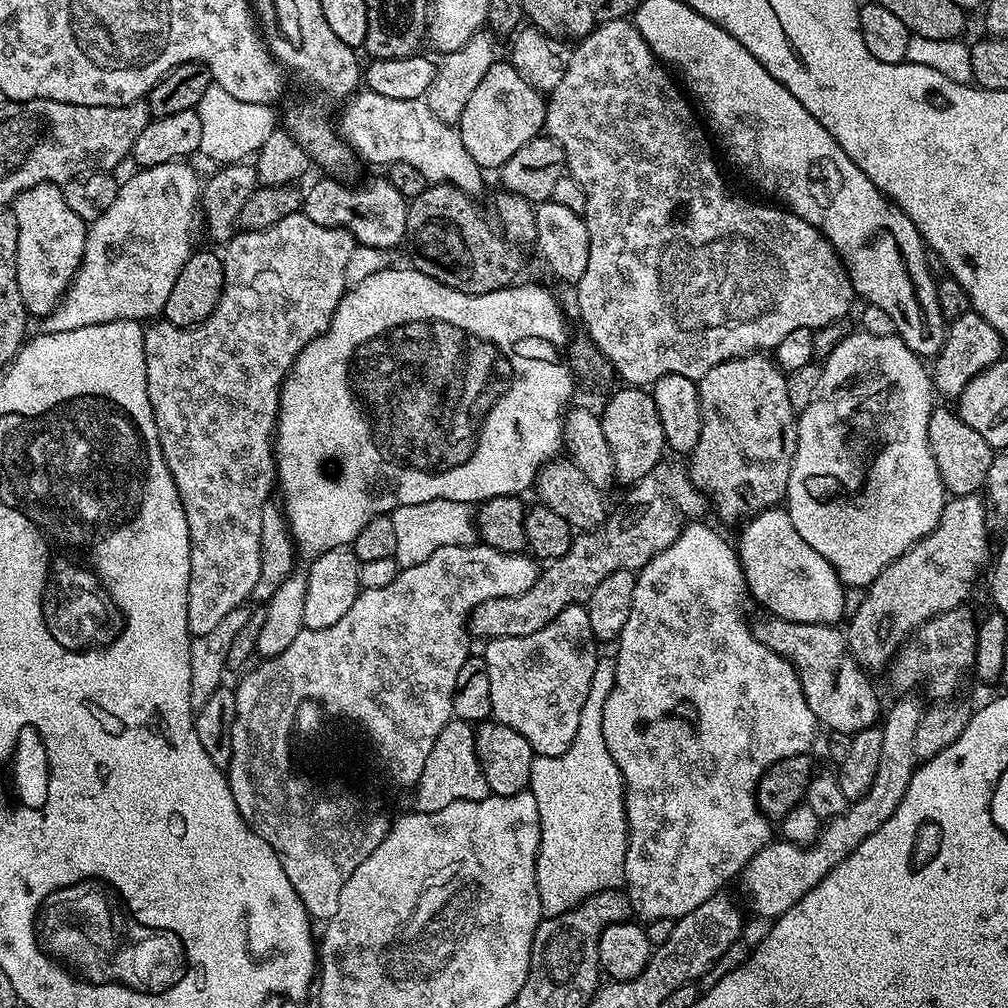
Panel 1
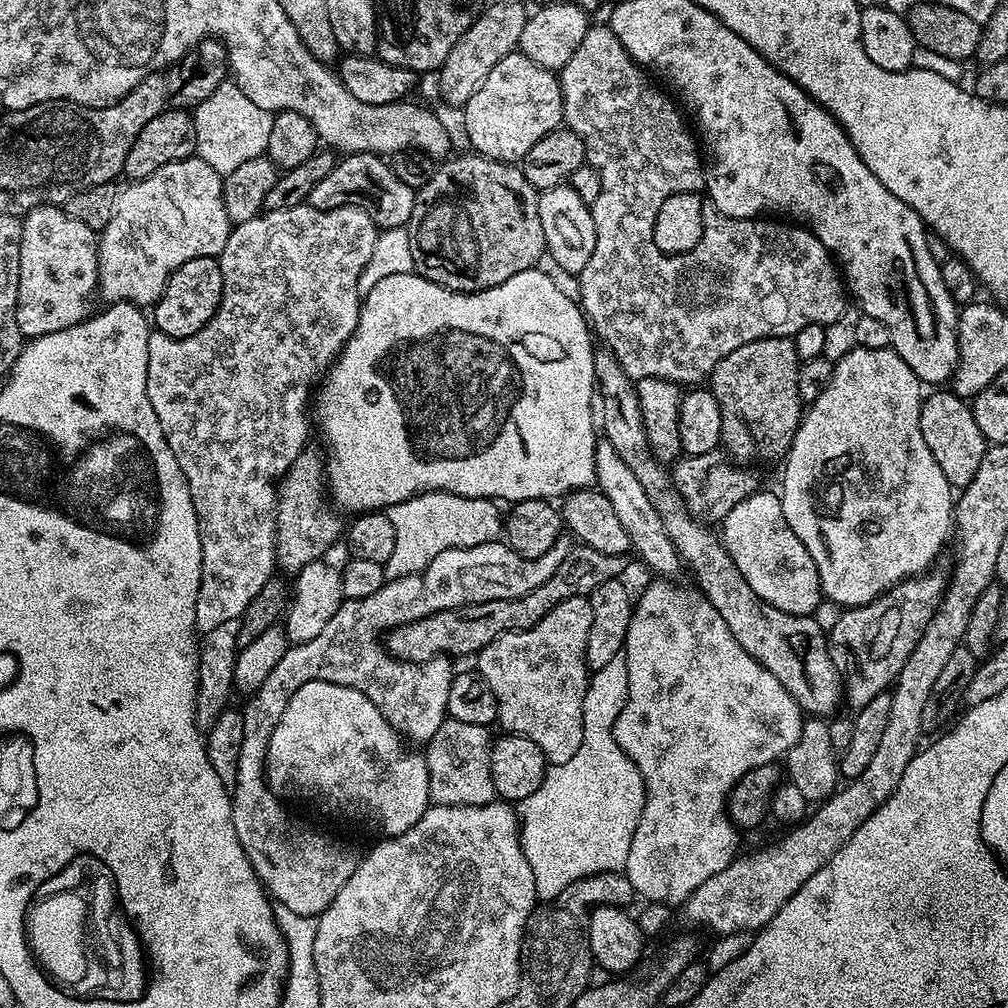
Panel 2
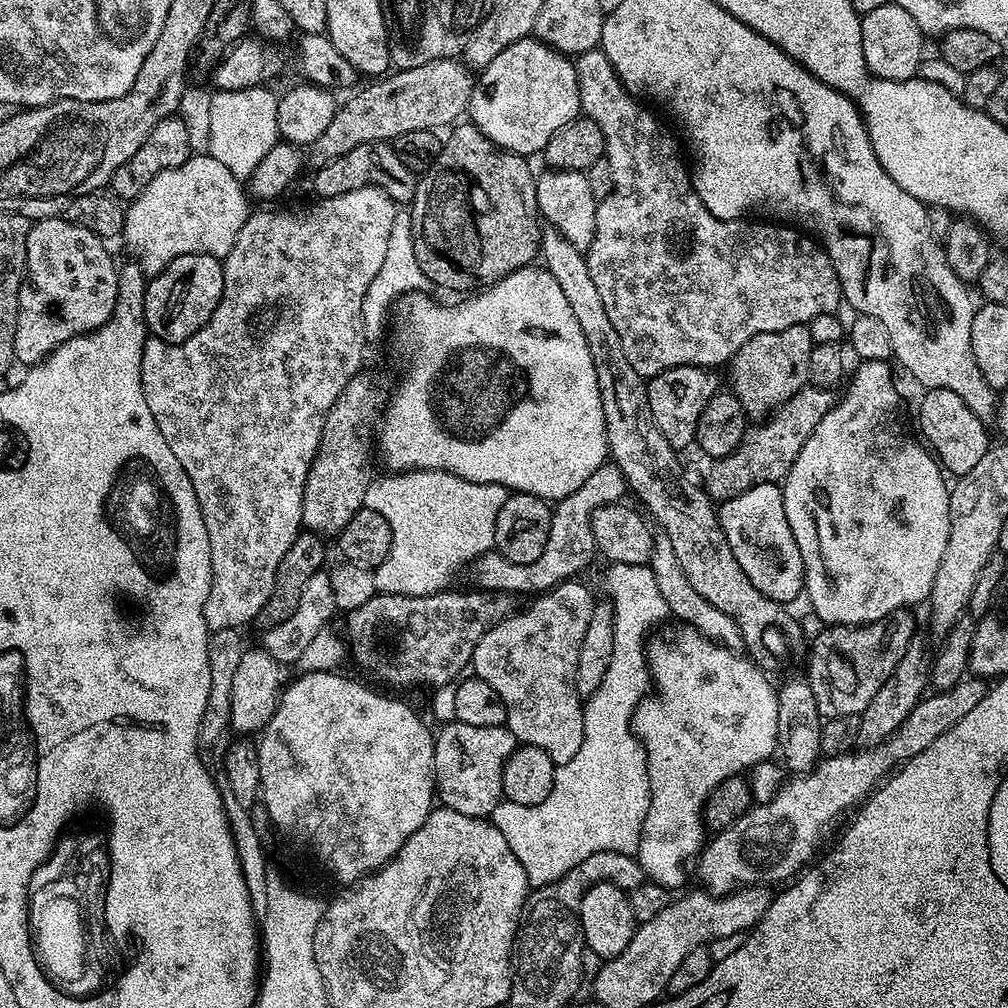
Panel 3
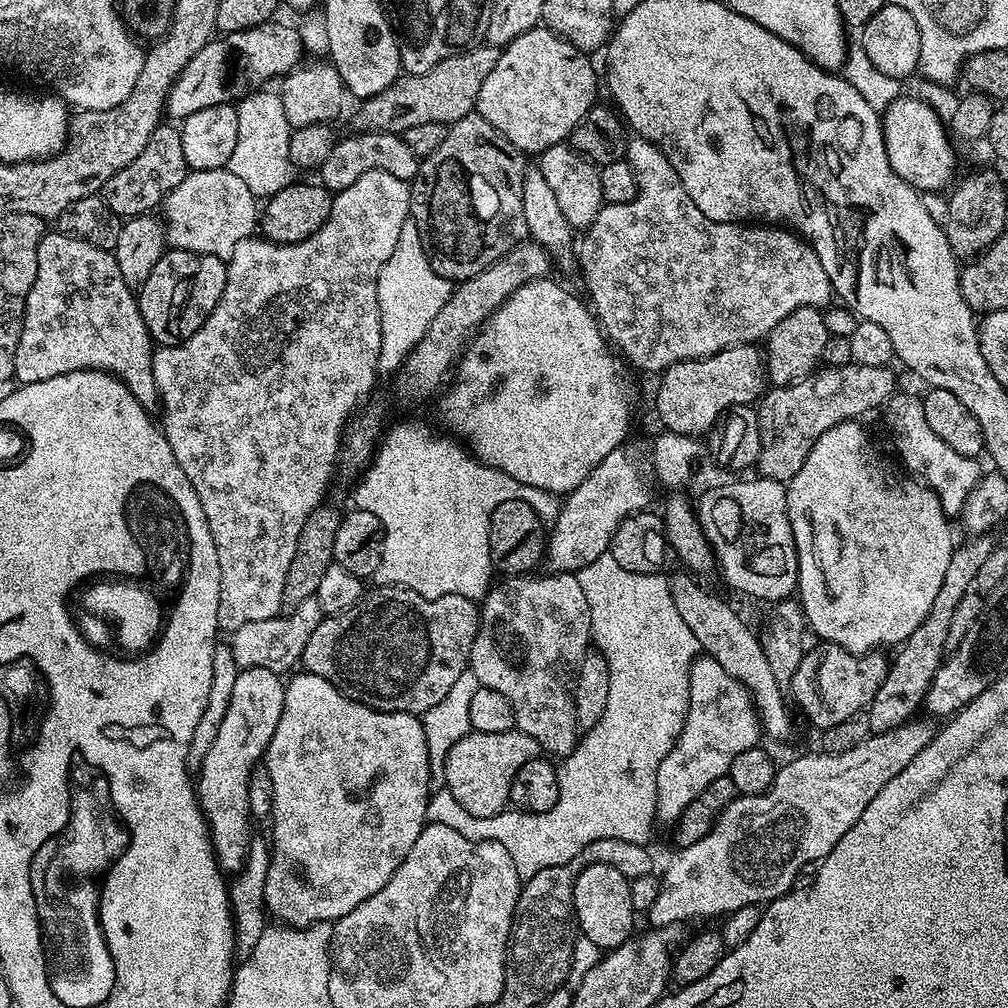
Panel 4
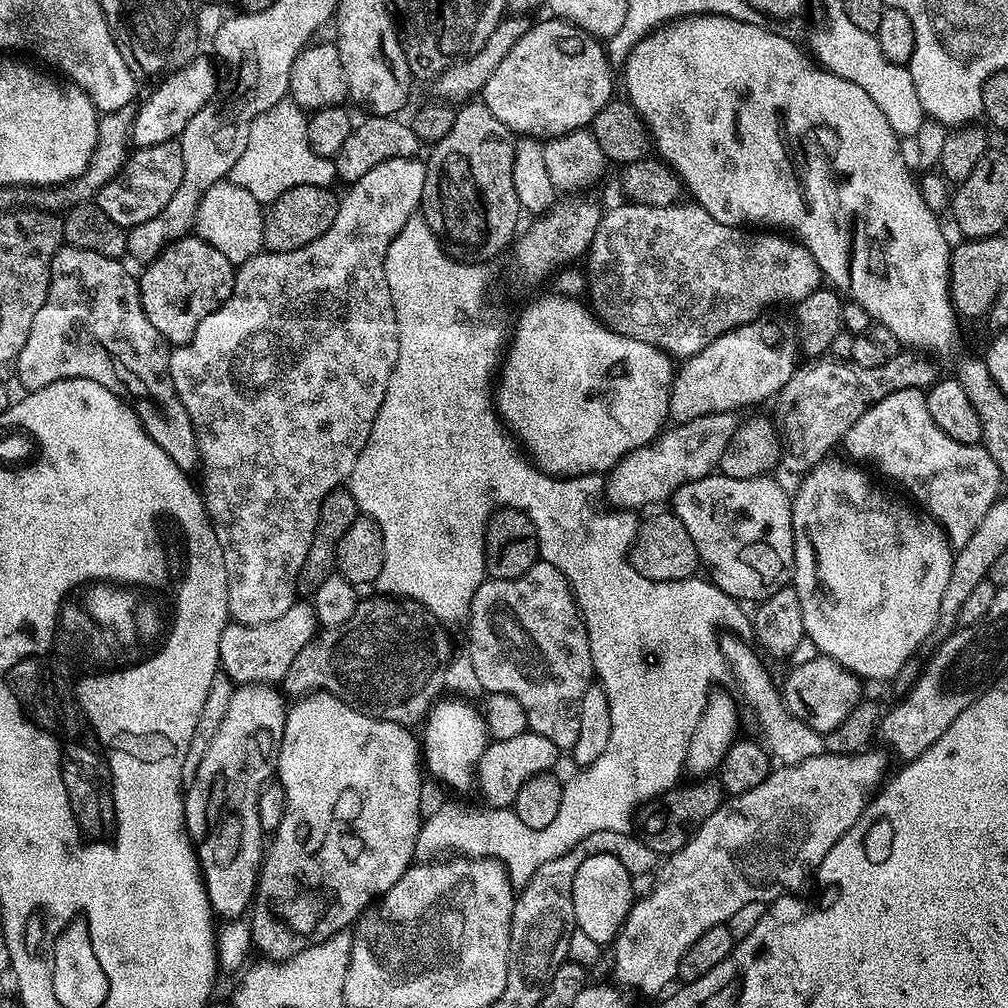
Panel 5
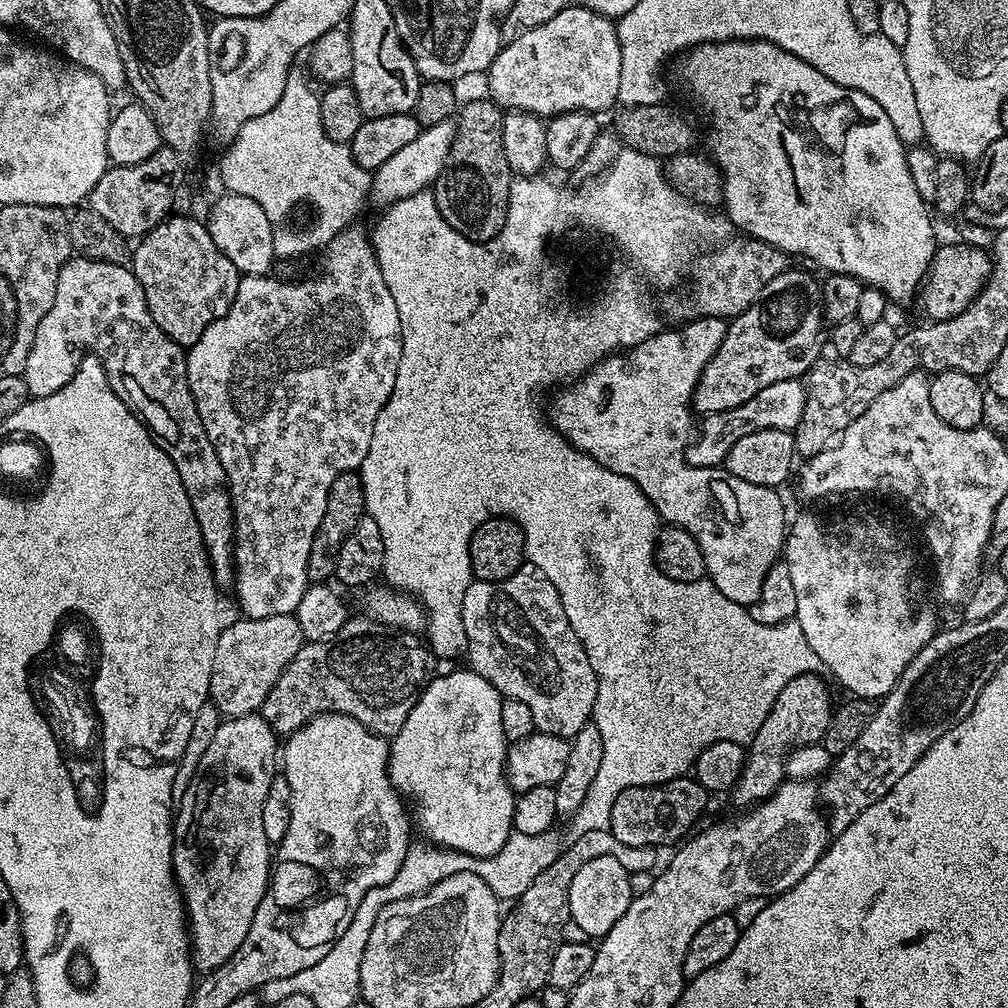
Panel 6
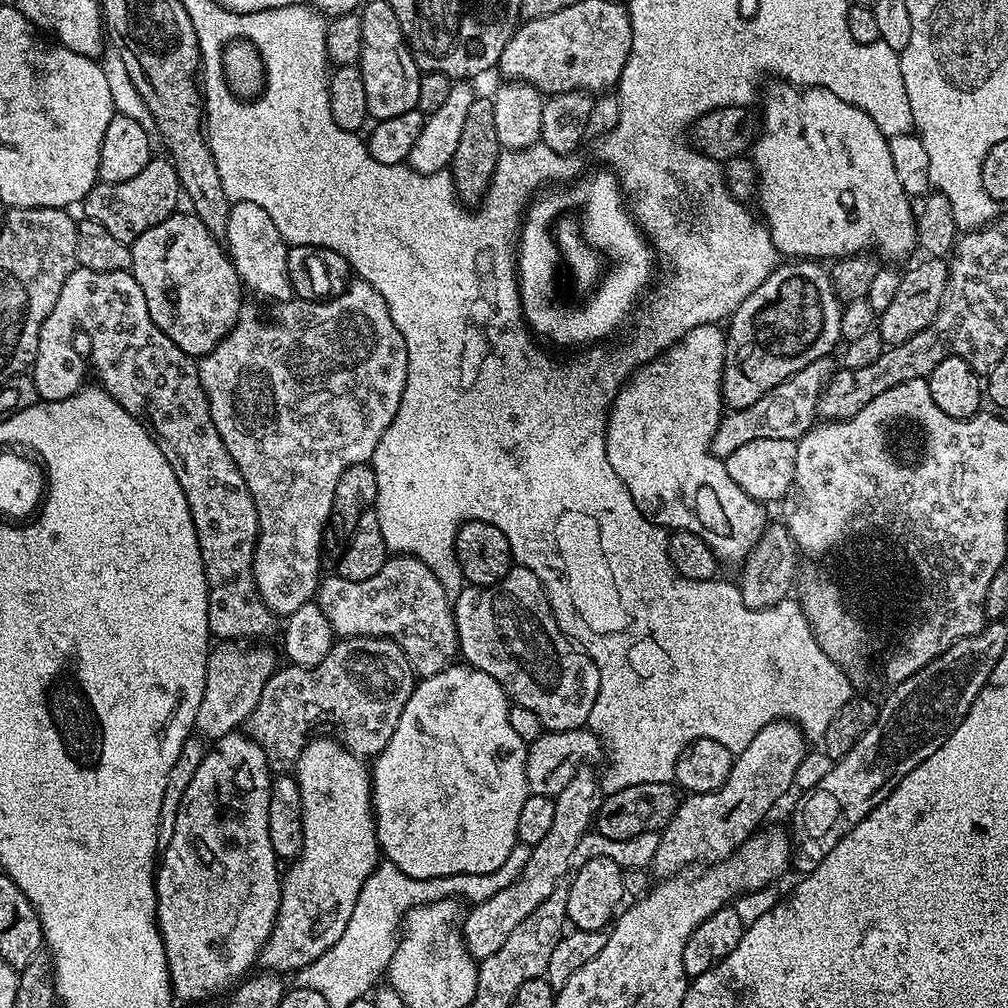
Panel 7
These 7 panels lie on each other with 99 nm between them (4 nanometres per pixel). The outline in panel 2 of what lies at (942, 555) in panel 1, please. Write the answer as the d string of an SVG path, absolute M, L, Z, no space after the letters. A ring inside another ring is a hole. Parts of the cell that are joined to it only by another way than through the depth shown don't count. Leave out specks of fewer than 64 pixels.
M933 566L919 576L911 576L900 584L895 584L883 596L857 608L845 608L830 628L830 644L833 649L841 648L852 659L856 680L843 681L843 699L859 710L879 692L889 691L899 676L906 658L922 638L930 622L934 609L947 588L950 576L940 566Z

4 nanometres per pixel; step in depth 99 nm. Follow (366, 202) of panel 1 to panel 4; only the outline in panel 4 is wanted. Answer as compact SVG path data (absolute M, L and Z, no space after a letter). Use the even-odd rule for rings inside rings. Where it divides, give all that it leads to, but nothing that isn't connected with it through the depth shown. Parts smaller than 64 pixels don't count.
M371 130L357 131L357 136L337 139L334 150L330 150L326 162L318 169L319 183L335 194L346 190L346 186L354 186L362 174L370 170L382 170L386 174L394 174L394 178L407 180L416 179L420 169L421 157L415 156L406 146L403 135L395 132L373 132Z

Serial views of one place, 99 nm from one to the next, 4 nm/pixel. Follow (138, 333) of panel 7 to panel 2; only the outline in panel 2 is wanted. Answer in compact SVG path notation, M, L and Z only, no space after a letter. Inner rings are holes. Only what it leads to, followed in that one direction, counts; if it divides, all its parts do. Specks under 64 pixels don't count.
M39 204L37 208L31 208L25 212L22 217L22 242L20 243L20 261L18 262L18 302L16 303L16 317L18 318L18 330L20 335L25 338L35 338L54 334L58 330L66 330L75 324L81 324L82 321L89 319L93 315L92 296L97 295L98 285L98 236L97 233L90 230L90 226L78 222L78 218L70 218L64 213L63 207L54 204Z

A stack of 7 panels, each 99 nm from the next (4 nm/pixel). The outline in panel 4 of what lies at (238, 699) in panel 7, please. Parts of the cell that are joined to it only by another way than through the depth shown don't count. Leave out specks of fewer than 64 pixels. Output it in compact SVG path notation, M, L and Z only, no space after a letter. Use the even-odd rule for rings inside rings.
M313 598L302 602L302 606L293 612L271 616L262 622L246 622L246 626L231 629L230 647L234 662L240 669L261 668L281 674L291 673L300 664L300 656L304 653L306 642L310 642L310 634L318 630L325 615L322 606Z

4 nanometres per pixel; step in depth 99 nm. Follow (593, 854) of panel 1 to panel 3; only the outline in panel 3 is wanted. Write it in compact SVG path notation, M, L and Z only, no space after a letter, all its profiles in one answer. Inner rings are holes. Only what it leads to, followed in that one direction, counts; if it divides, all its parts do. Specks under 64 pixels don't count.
M609 563L604 572L604 592L612 606L614 628L620 628L620 660L610 660L620 664L620 668L610 668L606 678L598 690L594 690L591 698L583 701L584 733L582 747L578 754L570 758L570 762L559 765L554 774L554 786L541 804L527 808L514 802L501 799L498 807L492 811L491 822L498 830L502 830L502 838L510 842L510 850L514 850L514 858L522 862L522 870L526 870L526 878L532 888L541 888L566 874L578 862L590 858L590 854L599 852L617 852L627 856L636 855L636 847L640 841L640 831L646 822L646 814L650 810L650 778L646 750L632 731L632 711L640 705L640 701L650 692L650 669L646 655L648 631L655 624L669 619L670 613L666 602L662 602L662 594L658 594L658 582L654 582L651 567L638 564Z

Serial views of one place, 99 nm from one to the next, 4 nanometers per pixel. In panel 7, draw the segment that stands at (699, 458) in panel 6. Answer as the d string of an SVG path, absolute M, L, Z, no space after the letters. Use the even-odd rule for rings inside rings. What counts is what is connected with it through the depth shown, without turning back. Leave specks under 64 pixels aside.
M828 356L818 358L810 366L798 370L789 380L783 380L774 390L762 394L754 406L737 408L721 415L718 430L714 430L712 439L712 453L721 458L734 454L738 446L746 446L746 442L754 442L754 438L786 438L799 440L817 423L816 407L824 385L831 378L834 365Z

